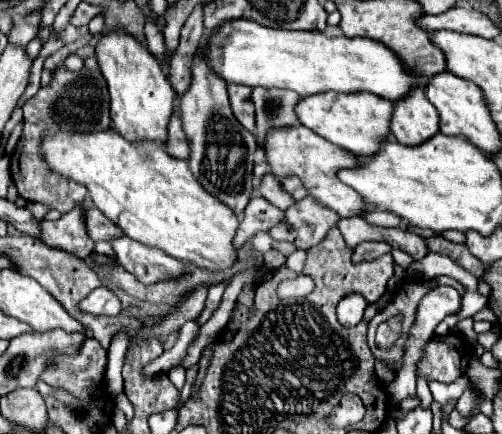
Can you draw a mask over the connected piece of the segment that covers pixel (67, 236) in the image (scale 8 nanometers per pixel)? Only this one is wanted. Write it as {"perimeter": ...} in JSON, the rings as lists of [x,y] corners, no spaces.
{"perimeter":[[[82,205],[64,213],[58,221],[42,221],[38,239],[54,249],[66,251],[80,259],[86,259],[94,251],[94,241],[86,235]]]}

